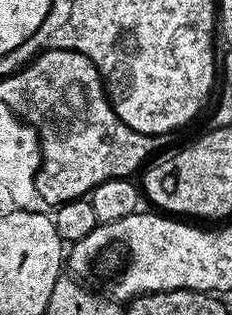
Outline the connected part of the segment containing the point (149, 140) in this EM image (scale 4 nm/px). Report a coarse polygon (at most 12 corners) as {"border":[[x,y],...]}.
{"border":[[92,89],[86,134],[46,132],[56,152],[38,171],[47,207],[130,178],[164,142],[124,125]]}

